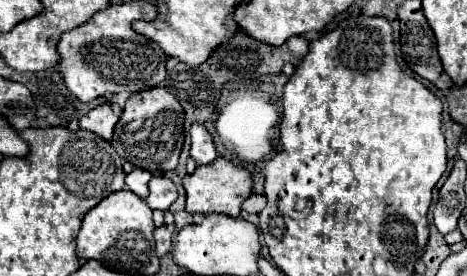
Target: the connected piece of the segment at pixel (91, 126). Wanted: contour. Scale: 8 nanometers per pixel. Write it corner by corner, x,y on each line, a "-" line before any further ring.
104,103
80,119
80,129
90,131
108,141
112,137
116,123
118,123
118,115
112,111
112,107
108,103

